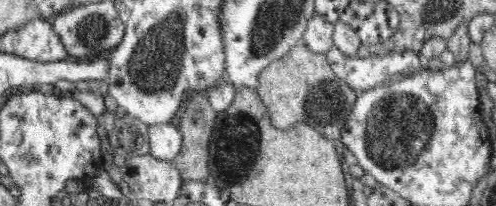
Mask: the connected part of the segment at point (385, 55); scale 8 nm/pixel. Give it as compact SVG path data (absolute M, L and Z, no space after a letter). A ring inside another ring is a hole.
M334 45L325 56L337 79L351 85L353 89L361 89L361 91L369 89L369 87L375 87L375 85L378 86L383 81L389 81L389 79L380 79L379 77L390 78L393 75L399 75L399 73L405 75L405 73L411 73L411 71L417 72L421 67L426 66L427 62L425 57L417 50L395 50L393 48L385 48L378 55L359 58L357 55L349 57Z

